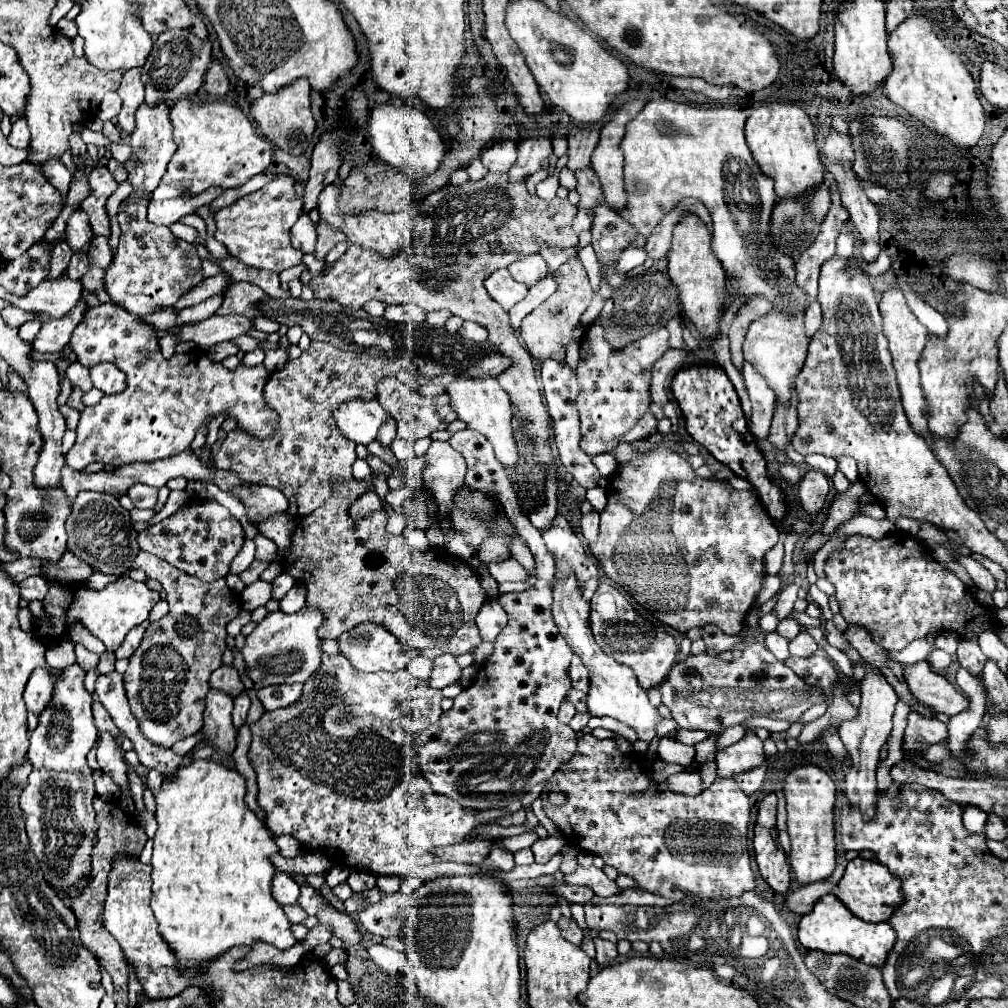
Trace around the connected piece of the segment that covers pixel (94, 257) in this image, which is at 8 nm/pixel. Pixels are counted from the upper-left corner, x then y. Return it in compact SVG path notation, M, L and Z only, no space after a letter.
M96 236L93 238L89 252L88 260L91 265L100 264L107 267L108 262L111 264L113 253L108 246L108 239L104 236Z

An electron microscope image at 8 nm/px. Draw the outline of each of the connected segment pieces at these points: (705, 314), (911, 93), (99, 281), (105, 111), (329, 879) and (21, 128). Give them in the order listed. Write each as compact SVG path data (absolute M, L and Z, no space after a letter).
M683 212L679 222L673 228L673 244L667 254L669 258L669 276L679 286L679 298L683 302L685 316L699 328L699 332L705 338L713 338L715 332L719 330L719 318L721 318L721 308L725 294L719 292L725 286L725 270L719 264L717 256L711 250L711 234L707 226L689 212Z
M911 16L901 22L887 38L893 58L893 70L885 80L885 92L891 102L905 108L927 128L945 134L953 146L971 148L983 134L983 106L977 98L975 82L961 56L945 46L927 16Z
M89 268L89 272L83 276L83 286L85 286L85 290L93 290L97 294L99 302L111 302L111 298L107 298L107 292L103 290L105 288L103 276L105 276L103 268Z
M107 92L101 106L99 106L99 118L105 122L105 120L113 120L121 110L121 98L117 92Z
M334 866L326 874L326 883L330 888L333 888L341 882L346 882L351 873L351 868L347 866Z
M19 118L17 122L13 122L13 130L9 134L9 144L15 148L27 148L29 146L29 126L25 122L25 118Z

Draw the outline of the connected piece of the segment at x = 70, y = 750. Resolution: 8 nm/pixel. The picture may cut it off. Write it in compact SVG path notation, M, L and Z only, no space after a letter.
M77 662L65 666L59 672L47 708L39 714L39 724L29 738L27 750L33 772L29 774L27 788L21 792L21 810L27 818L25 828L47 882L61 898L67 896L69 886L81 888L87 884L91 846L95 846L97 834L95 810L91 806L95 786L87 764L87 752L97 742L91 704L93 698L85 690L85 670Z

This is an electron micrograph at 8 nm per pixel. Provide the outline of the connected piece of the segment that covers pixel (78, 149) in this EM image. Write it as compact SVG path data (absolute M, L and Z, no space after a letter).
M73 132L73 134L71 134L69 144L71 144L71 152L73 152L73 154L81 154L81 156L87 154L87 144L83 142L83 138L81 138L79 132Z

